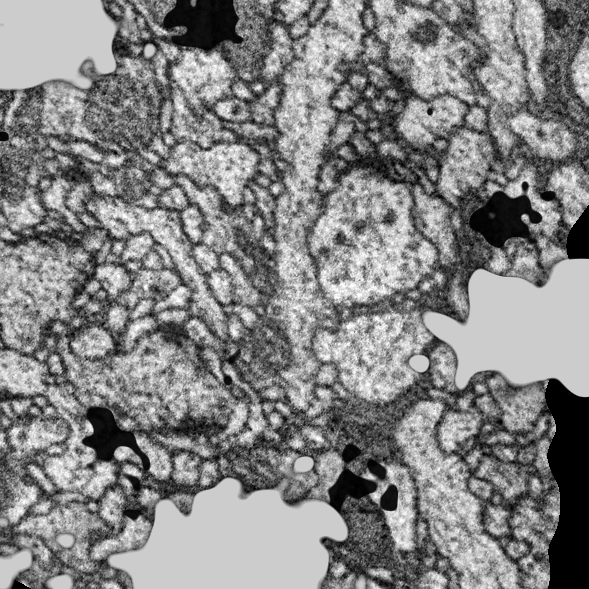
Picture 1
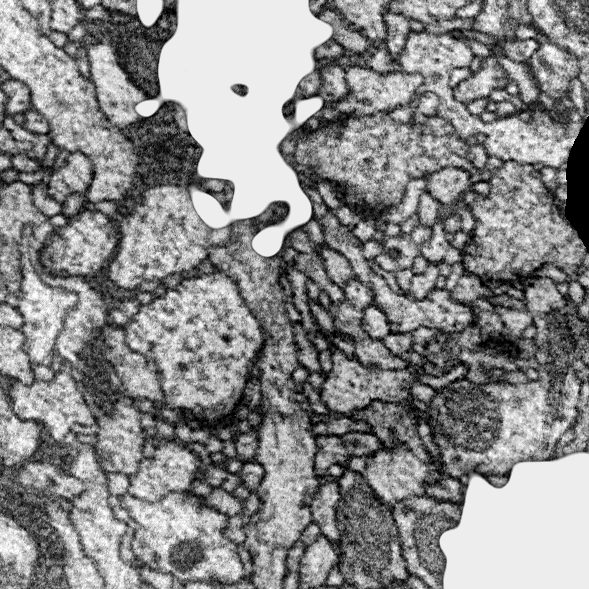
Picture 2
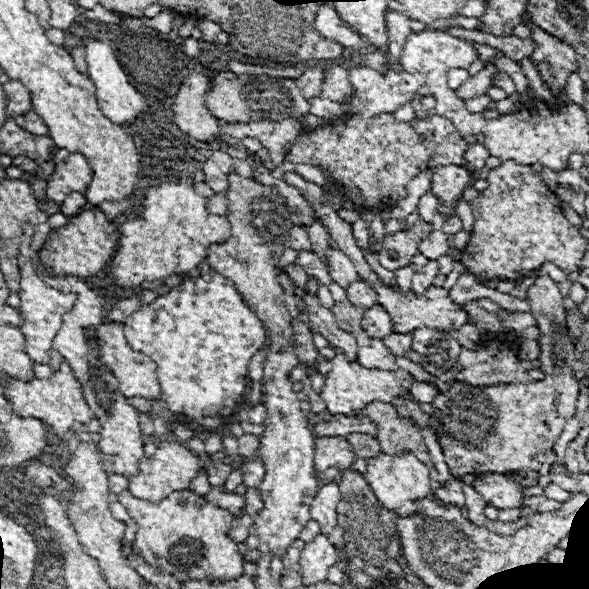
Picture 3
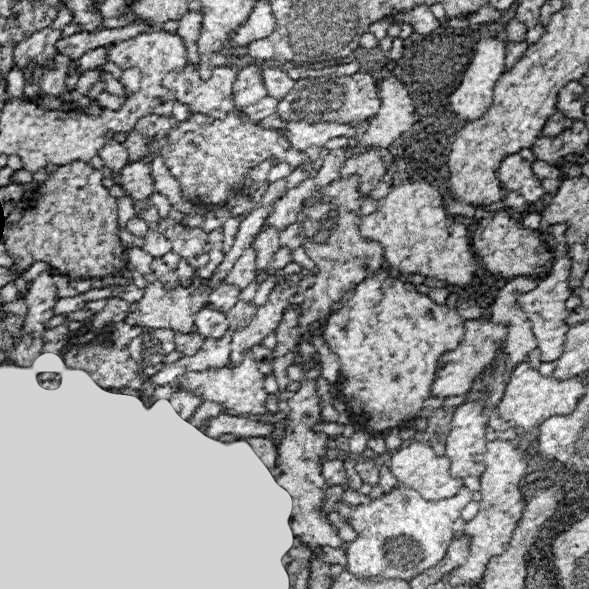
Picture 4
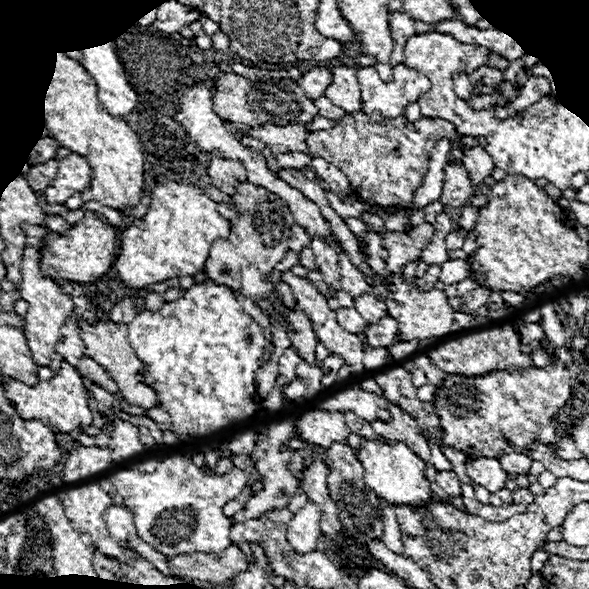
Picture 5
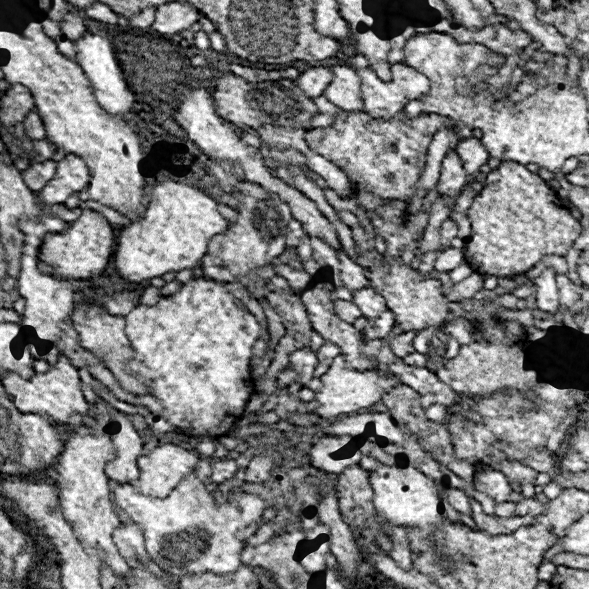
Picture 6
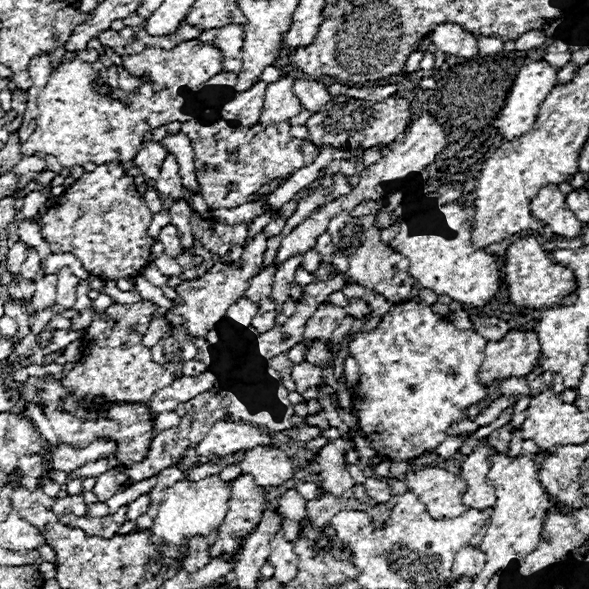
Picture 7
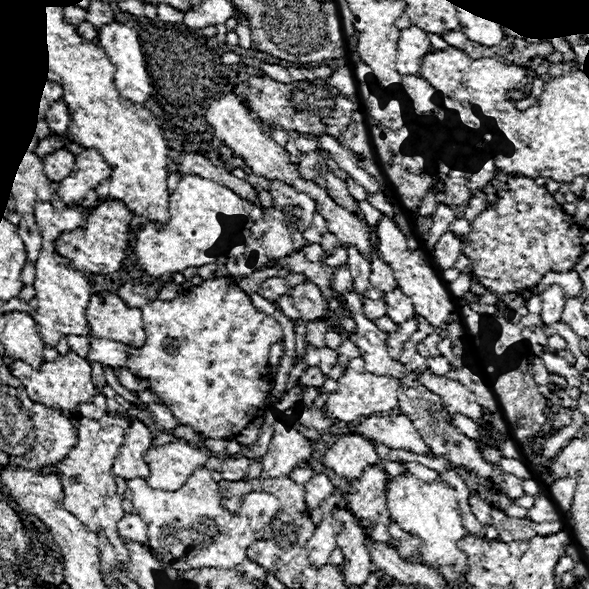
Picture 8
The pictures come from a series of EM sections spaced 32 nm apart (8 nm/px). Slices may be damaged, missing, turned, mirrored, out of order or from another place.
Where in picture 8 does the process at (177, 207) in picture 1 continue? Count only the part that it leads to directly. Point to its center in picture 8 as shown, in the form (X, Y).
(429, 348)

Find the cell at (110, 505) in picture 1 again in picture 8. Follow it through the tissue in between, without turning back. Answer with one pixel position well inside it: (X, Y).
(414, 46)

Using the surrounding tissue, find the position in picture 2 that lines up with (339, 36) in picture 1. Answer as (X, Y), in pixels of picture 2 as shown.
(269, 536)

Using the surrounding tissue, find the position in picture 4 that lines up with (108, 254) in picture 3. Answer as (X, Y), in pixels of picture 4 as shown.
(480, 254)

